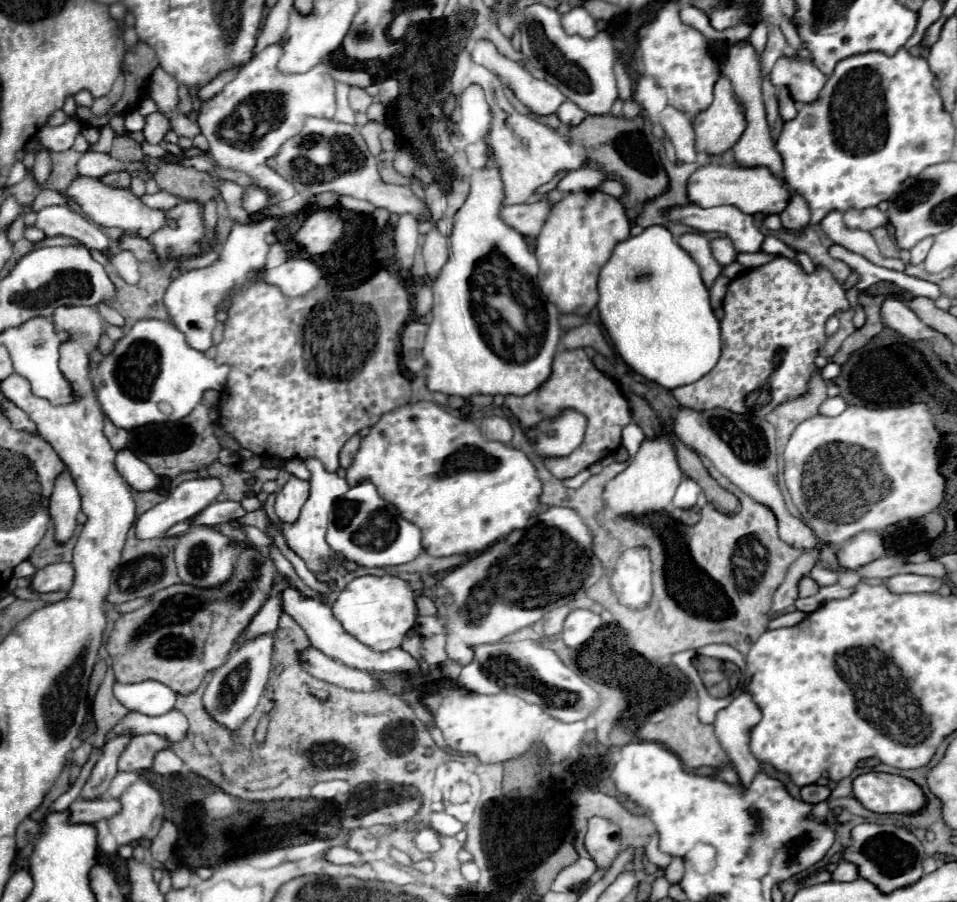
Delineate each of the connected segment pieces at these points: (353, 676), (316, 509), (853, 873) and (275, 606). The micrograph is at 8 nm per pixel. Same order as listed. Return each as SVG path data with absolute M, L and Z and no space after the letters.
M310 647L302 653L302 667L316 679L328 681L332 685L352 689L352 691L376 691L382 683L368 671L346 667L344 663L324 655L322 651Z
M306 459L304 465L306 465L308 471L312 473L312 477L310 477L310 497L308 497L308 501L304 503L298 521L292 523L292 525L282 525L282 531L284 531L284 537L286 537L288 545L306 561L306 565L308 565L310 571L324 571L324 569L328 567L330 559L336 555L336 553L328 547L328 543L326 543L326 539L324 539L326 527L328 527L328 513L330 513L330 509L332 509L332 503L334 503L340 495L344 495L344 493L350 489L350 485L348 485L346 479L338 477L336 473L326 471L326 467L324 467L318 459Z
M840 861L836 871L832 873L832 877L834 877L834 881L854 881L854 879L860 879L860 873L856 871L854 863Z
M272 593L266 599L264 607L256 613L256 617L252 619L252 623L246 627L246 631L240 637L240 641L256 637L256 635L262 635L262 633L274 633L276 627L278 627L278 619L280 619L282 613L284 613L284 609L282 609L282 595L280 593Z

